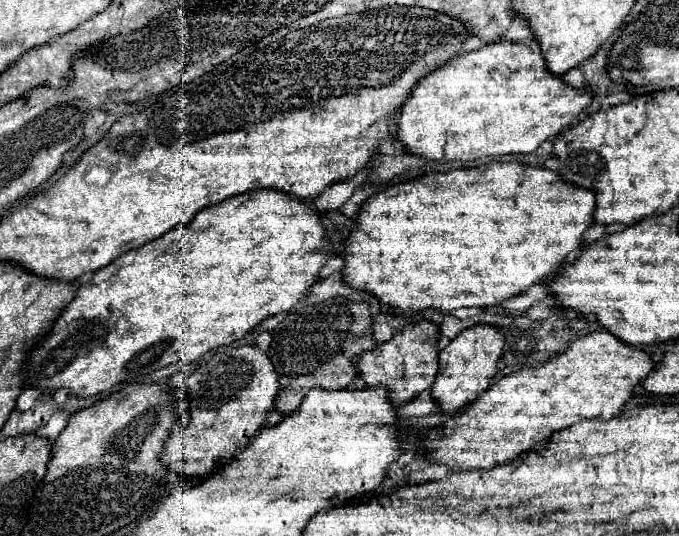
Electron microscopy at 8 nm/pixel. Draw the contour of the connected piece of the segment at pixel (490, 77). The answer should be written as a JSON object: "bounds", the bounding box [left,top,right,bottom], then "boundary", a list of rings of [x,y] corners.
{"bounds":[396,40,592,162],"boundary":[[[536,40],[528,44],[500,42],[488,44],[480,50],[456,56],[434,72],[426,74],[414,88],[412,94],[400,108],[400,118],[396,124],[396,140],[412,156],[430,162],[468,162],[486,156],[504,154],[530,154],[544,140],[552,140],[562,134],[562,130],[578,122],[578,114],[590,104],[592,94],[586,90],[576,90],[546,70],[544,56]]]}

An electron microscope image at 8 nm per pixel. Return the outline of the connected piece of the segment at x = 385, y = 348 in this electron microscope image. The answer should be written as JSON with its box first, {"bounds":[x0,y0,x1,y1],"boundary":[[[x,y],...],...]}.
{"bounds":[352,320,438,406],"boundary":[[[422,320],[416,324],[406,324],[402,332],[396,332],[392,340],[380,344],[378,348],[356,356],[352,362],[358,374],[364,378],[366,388],[388,390],[388,400],[394,406],[414,400],[420,392],[430,390],[438,372],[438,324]]]}

